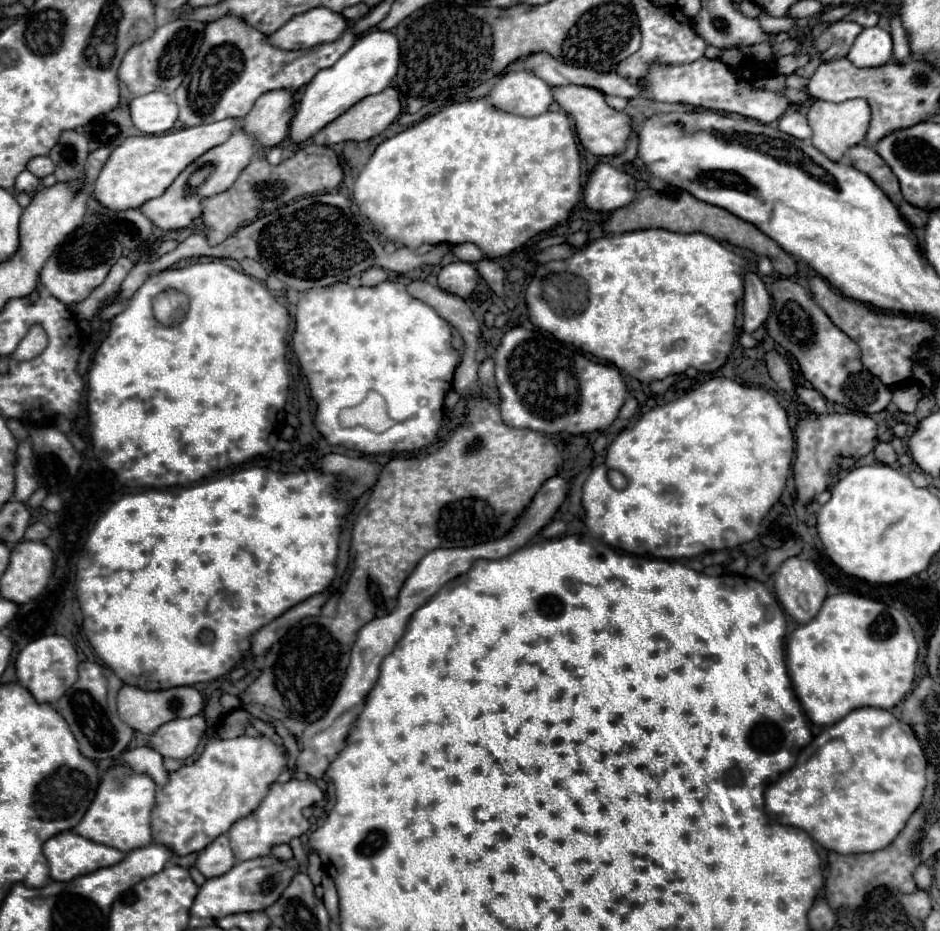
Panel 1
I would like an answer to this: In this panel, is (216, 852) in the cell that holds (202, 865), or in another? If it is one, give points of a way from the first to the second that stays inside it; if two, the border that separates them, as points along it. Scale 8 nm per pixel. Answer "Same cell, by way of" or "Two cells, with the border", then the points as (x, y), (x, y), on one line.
Same cell, by way of (207, 860)

